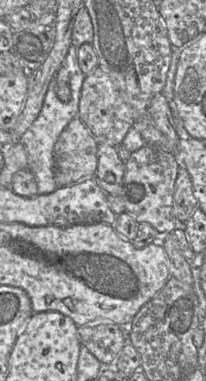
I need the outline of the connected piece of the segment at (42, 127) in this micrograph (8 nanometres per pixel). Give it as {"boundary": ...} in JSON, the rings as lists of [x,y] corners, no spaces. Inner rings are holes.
{"boundary":[[[72,44],[68,49],[63,65],[67,68],[69,72],[68,85],[71,91],[70,100],[68,102],[62,102],[57,97],[57,83],[55,76],[55,78],[50,82],[48,86],[43,101],[43,106],[38,117],[20,138],[20,142],[23,144],[27,153],[28,169],[34,174],[34,177],[36,179],[39,195],[52,193],[58,188],[53,176],[54,146],[66,126],[70,123],[72,119],[78,116],[81,89],[83,81],[86,77],[86,75],[79,67],[77,59],[77,47],[73,46]]]}

